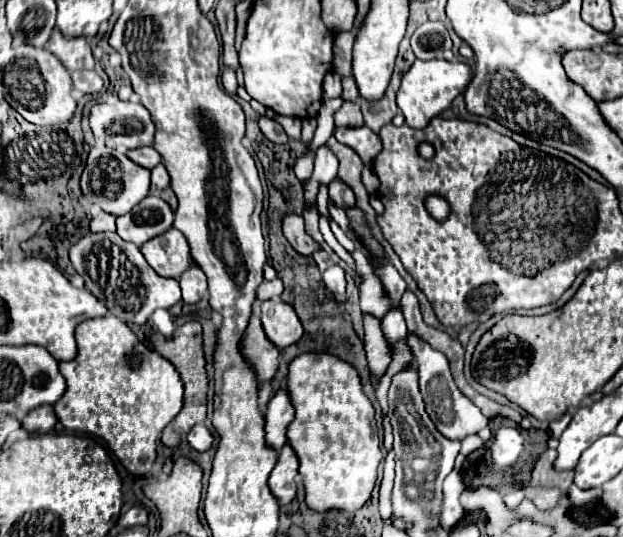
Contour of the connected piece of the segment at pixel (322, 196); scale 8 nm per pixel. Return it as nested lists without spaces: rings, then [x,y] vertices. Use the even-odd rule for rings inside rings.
[[[320,184],[320,186],[318,186],[316,204],[318,204],[318,212],[322,212],[324,216],[328,216],[328,220],[332,220],[330,214],[328,214],[328,210],[326,210],[326,204],[328,204],[328,186],[326,186],[326,184]]]

